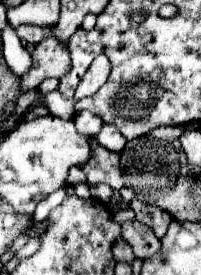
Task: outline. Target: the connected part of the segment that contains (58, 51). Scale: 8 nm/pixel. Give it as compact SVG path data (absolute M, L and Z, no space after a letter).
M53 36L45 38L41 44L37 44L31 58L33 58L31 70L21 76L21 92L35 90L45 78L53 78L53 76L61 78L71 68L71 58L69 58L67 46Z

